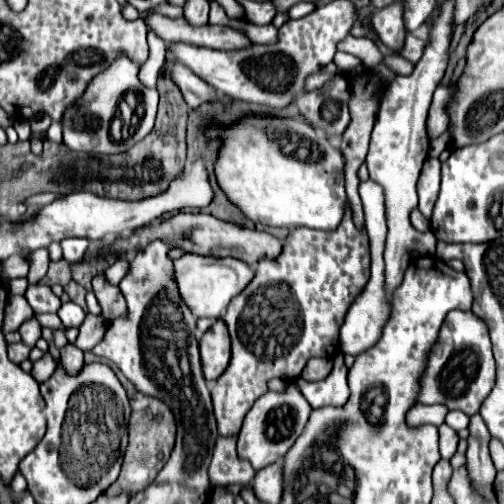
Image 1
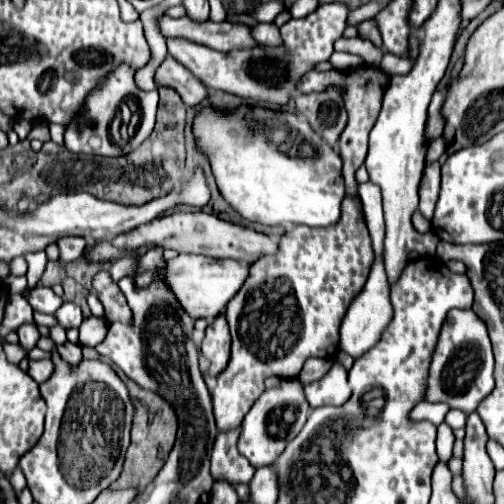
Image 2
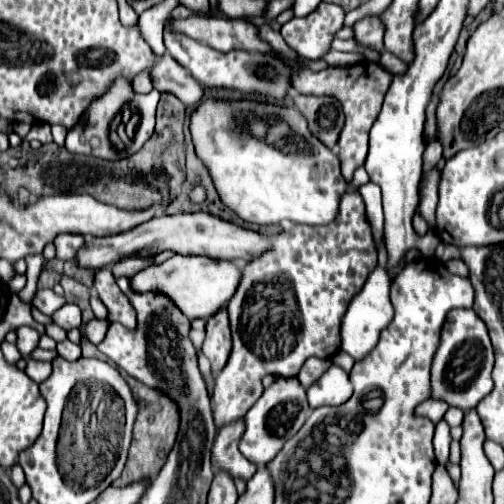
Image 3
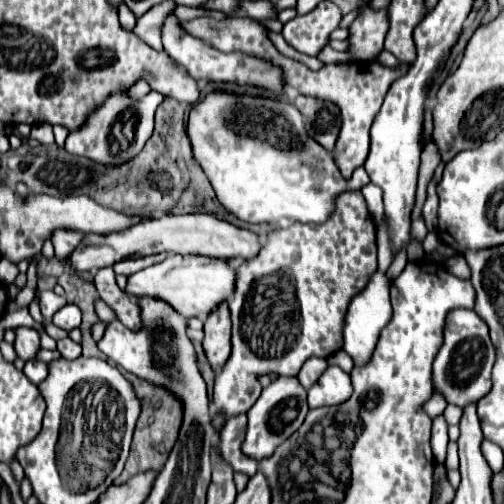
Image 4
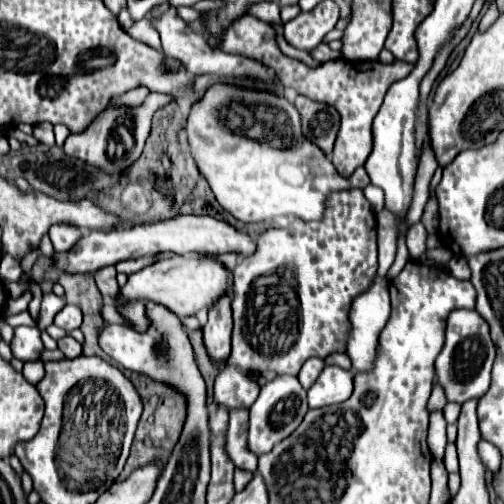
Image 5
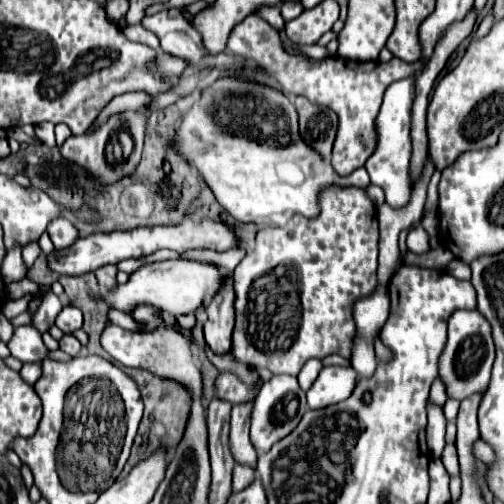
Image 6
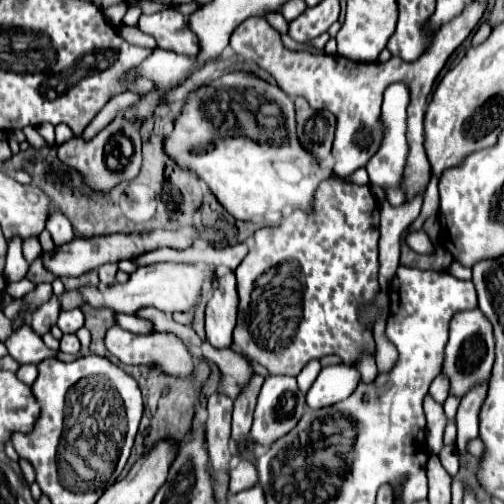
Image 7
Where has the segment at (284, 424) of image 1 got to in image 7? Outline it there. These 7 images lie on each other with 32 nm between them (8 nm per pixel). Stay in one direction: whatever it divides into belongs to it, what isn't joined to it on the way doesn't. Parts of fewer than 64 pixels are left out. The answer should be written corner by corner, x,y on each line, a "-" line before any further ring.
268,376
258,394
258,402
254,410
254,422
252,422
252,432
250,432
254,444
262,448
270,448
278,438
286,436
298,424
304,410
306,410
306,398
298,390
294,376

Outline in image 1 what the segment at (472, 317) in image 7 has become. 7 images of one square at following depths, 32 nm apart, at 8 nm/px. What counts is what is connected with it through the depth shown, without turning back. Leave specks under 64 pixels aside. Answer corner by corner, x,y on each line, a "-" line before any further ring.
452,310
440,328
440,336
428,352
424,372
420,376
420,390
416,402
444,404
448,410
462,410
468,416
478,414
496,380
496,360
492,356
492,342
484,320
470,310

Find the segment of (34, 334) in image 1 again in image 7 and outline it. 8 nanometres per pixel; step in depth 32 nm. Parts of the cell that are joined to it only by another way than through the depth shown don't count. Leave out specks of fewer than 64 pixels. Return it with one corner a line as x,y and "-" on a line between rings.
28,324
14,330
14,334
6,340
6,348
8,348
8,354
20,364
40,364
46,358
54,358
59,351
54,352
46,348
42,338
36,332
32,332

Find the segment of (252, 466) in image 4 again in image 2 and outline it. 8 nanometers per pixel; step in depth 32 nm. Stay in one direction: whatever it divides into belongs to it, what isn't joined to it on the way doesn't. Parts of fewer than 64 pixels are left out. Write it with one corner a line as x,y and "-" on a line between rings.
240,428
238,432
218,434
218,440
212,450
212,466
210,466
210,474
214,480
226,480
232,484
248,484
252,480
256,470
252,468
252,464
248,464
248,460
244,460
244,456
236,452
238,436
240,436

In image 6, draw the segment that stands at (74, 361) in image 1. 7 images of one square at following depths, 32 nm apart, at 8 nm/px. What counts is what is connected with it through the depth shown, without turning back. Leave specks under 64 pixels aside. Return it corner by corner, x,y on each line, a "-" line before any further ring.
64,334
64,338
60,340
60,350
64,350
70,356
78,356
80,354
80,342
72,336
72,334

